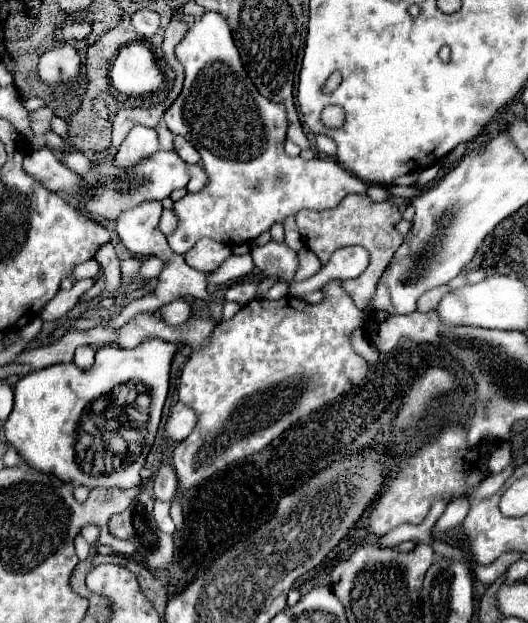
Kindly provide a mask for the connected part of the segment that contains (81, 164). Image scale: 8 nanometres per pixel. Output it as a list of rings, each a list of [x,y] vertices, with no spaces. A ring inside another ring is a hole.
[[[66,152],[64,154],[64,158],[62,158],[62,162],[64,162],[64,166],[68,168],[68,170],[72,170],[72,172],[76,172],[76,174],[86,174],[88,170],[90,170],[90,166],[92,166],[92,162],[90,162],[90,158],[86,158],[84,154],[80,154],[80,152]]]

